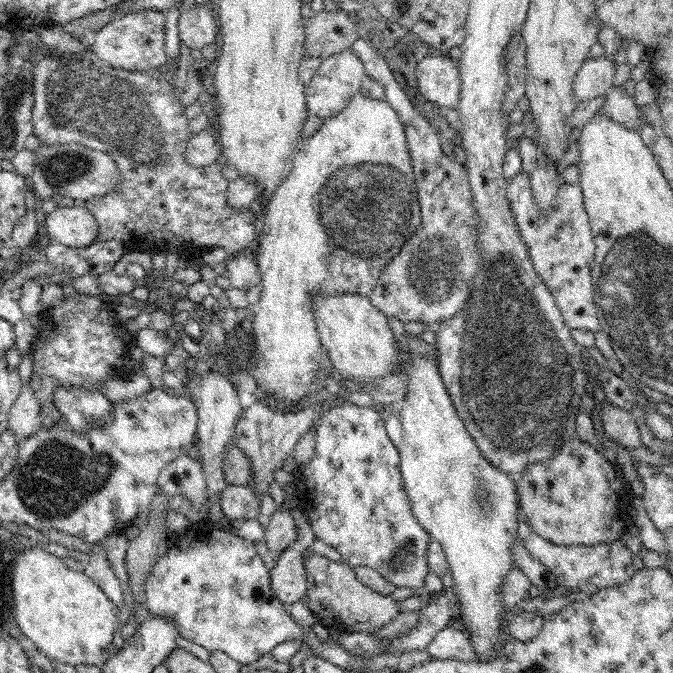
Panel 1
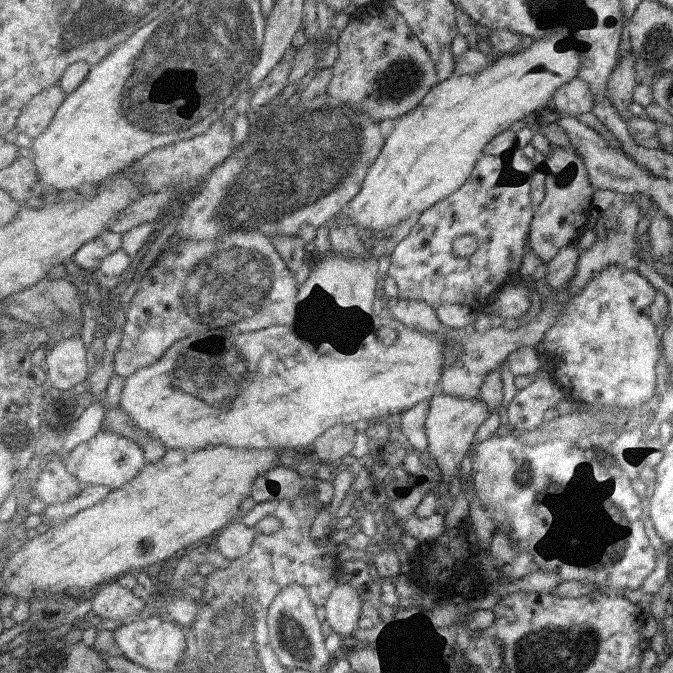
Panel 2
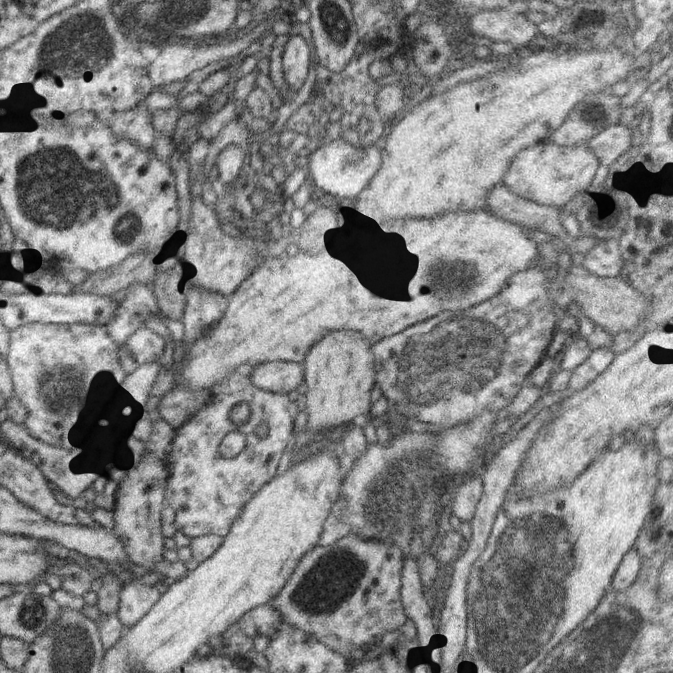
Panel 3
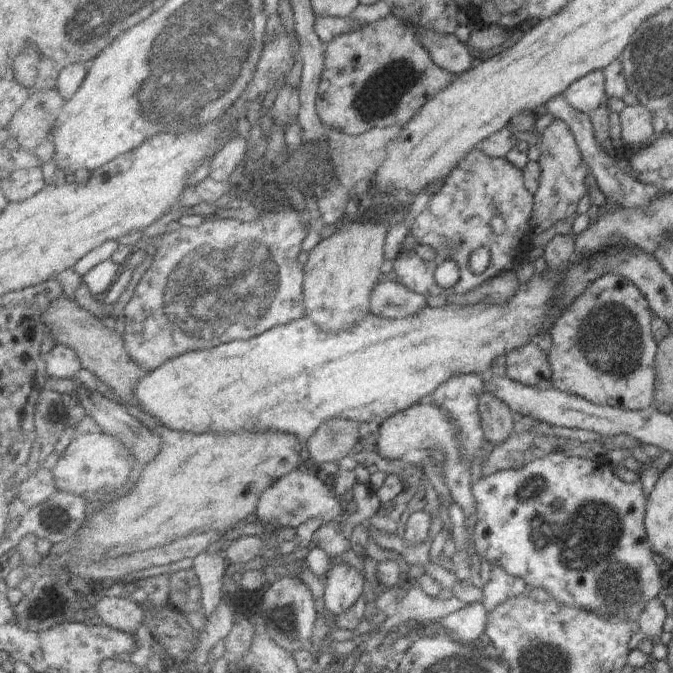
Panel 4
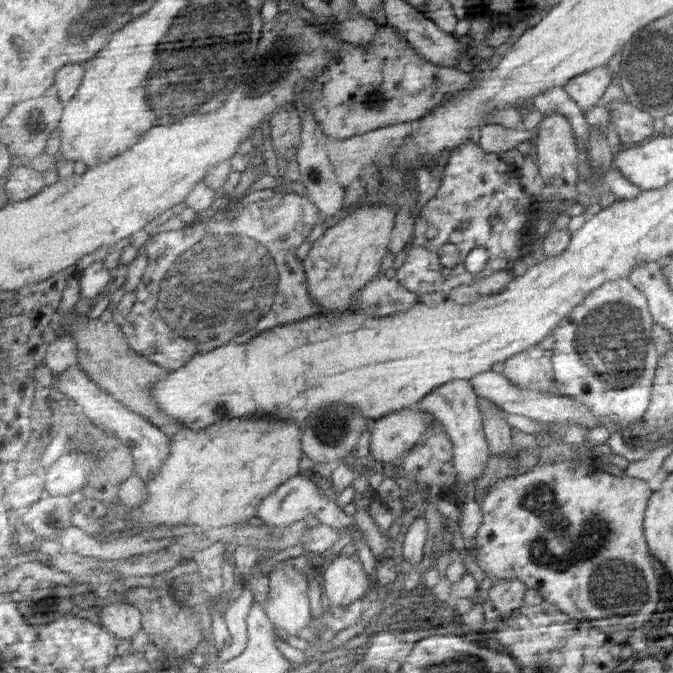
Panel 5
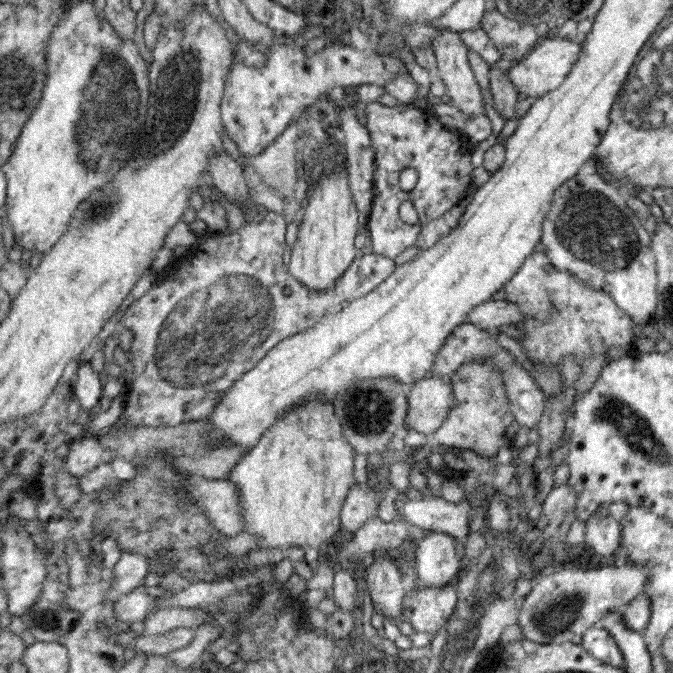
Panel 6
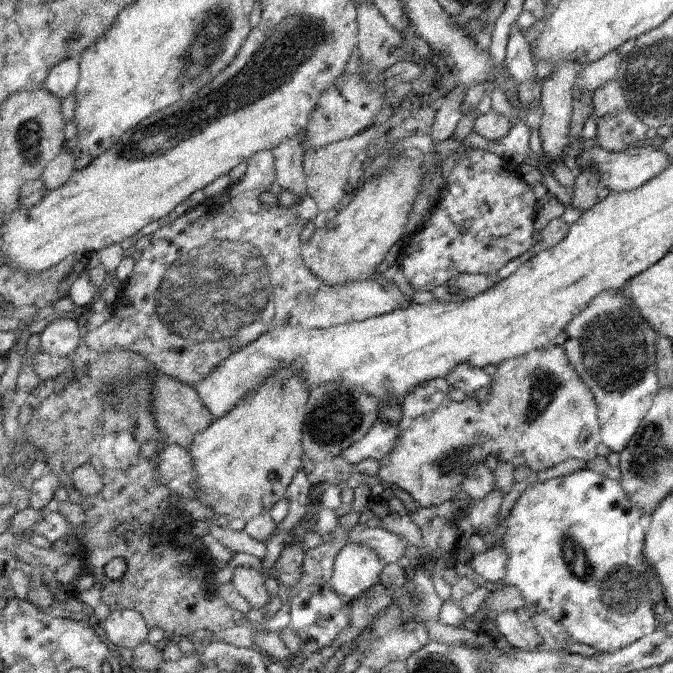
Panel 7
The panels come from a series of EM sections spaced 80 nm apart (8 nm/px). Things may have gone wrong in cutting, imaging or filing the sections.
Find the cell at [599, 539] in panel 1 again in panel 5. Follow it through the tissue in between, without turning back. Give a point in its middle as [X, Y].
[366, 89]

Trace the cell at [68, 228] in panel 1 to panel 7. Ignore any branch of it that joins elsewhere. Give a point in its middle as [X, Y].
[357, 569]

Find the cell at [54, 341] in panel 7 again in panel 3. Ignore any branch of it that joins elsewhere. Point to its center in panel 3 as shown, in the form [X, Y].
[604, 260]

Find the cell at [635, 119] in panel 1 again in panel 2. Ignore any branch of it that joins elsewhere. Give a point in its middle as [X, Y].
[22, 180]

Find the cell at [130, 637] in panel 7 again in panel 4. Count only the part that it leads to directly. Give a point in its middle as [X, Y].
[123, 615]

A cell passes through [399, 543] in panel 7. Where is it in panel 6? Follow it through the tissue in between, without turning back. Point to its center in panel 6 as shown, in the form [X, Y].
[434, 514]

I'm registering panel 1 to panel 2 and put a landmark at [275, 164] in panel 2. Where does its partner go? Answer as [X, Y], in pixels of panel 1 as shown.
[524, 351]

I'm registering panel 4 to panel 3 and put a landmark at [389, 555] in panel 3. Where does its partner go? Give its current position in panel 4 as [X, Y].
[330, 102]

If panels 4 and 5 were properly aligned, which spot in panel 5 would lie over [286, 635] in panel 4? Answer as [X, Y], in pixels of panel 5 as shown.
[286, 635]

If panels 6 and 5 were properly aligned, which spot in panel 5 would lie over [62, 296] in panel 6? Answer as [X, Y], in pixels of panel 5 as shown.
[93, 203]

